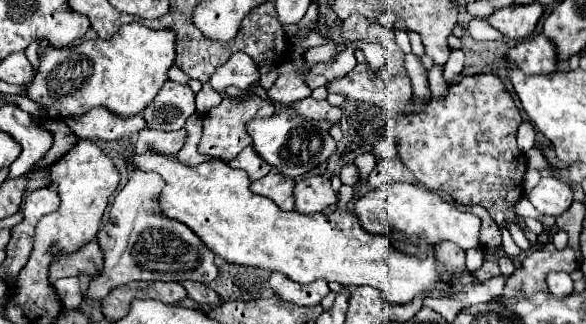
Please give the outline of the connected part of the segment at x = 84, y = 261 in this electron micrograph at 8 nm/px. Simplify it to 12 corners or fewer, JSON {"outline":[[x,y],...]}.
{"outline":[[92,239],[74,253],[54,253],[48,281],[102,267],[102,251]]}

